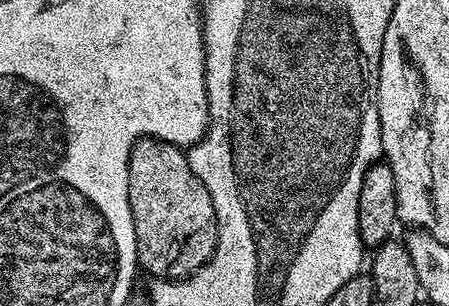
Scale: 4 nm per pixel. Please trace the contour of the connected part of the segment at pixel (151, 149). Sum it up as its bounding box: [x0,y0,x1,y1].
[129,138,217,280]

